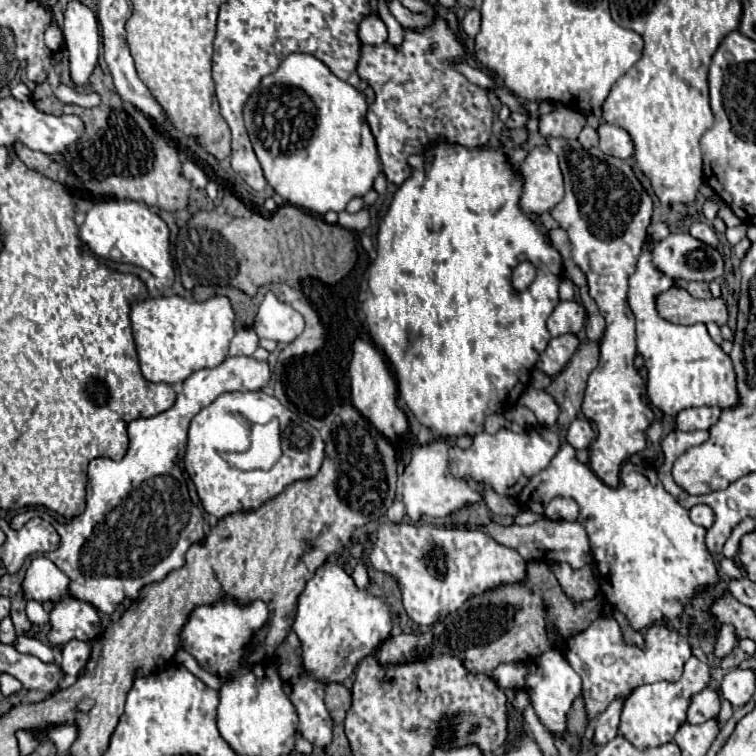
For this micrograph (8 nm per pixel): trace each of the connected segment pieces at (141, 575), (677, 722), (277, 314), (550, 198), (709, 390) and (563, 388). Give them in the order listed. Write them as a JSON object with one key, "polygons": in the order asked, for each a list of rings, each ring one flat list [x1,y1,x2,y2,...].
{"polygons":[[[227,356,217,368,193,372,183,382,183,390,169,410,129,422,129,450,119,462,111,458,91,460,87,470,86,506,79,516,73,516,67,522,57,522,47,512,28,509,15,516,10,526,19,530,34,517,52,523,61,536,61,544,57,550,48,553,48,558,71,580,69,594,111,614,125,596,135,600,143,586,181,568,185,564,187,548,205,536,203,516,189,498,179,466,179,460,185,454,191,418,219,394,261,390,269,378,269,364,249,356]],[[691,656,685,662,683,676,679,682,655,682,655,684,643,684,637,686,625,700,621,708,621,722,619,722,619,734,627,738,637,750,651,748,651,746,661,746,673,740,675,732,679,726,685,722,685,712,687,712,687,702,695,690,703,690,711,682,711,672,709,666]],[[267,292,251,328,259,338,289,344,303,332,303,326,305,320,295,308,285,302,279,302,273,292]],[[547,146,529,150,523,164,519,164,523,178,523,192,519,206,525,214,543,214,563,200,563,176,557,156]],[[645,246,637,262,637,270,629,278,629,306,637,320,637,352,643,354,645,368,651,378,645,388,649,402,671,416,691,406,717,406,721,410,737,406,739,394,733,362,729,354,713,342,705,324,679,326,659,318,655,310,655,294,661,294,671,286,673,280,655,270,651,262,651,248]],[[583,342,575,356,569,360,567,368,553,378,547,392,555,398,561,410,569,414,577,414,583,402,583,390,591,370,599,362,599,344,597,342]]]}

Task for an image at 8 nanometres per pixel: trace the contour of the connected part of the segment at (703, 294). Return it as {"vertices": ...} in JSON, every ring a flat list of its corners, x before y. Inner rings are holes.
{"vertices":[[689,282,687,292,689,292,693,298,699,298,699,300,707,300,707,298,711,298,709,284,707,284,707,282]]}

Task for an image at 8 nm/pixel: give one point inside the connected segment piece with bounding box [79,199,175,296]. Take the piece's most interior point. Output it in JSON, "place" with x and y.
{"place":[124,231]}

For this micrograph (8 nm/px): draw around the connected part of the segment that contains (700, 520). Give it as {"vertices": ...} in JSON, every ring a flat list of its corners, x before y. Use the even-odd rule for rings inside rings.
{"vertices":[[697,504,689,510,689,516,695,524,703,526,703,528,711,528,711,522,715,520,715,516,711,514,711,508,707,504]]}

